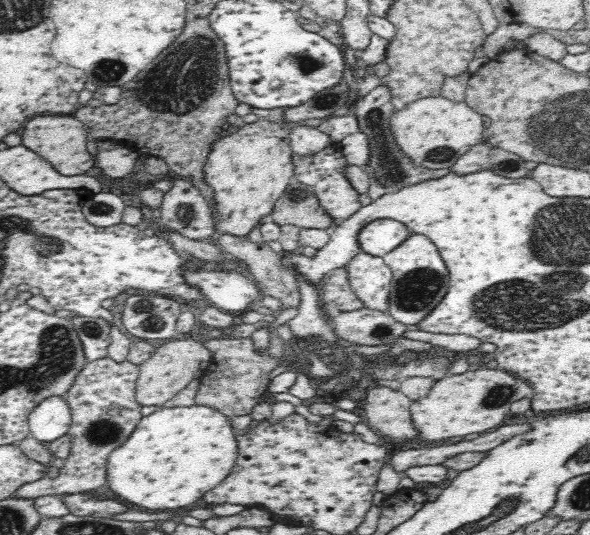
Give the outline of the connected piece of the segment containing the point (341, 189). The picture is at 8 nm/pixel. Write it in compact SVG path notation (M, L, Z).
M334 143L326 146L320 152L310 154L310 156L297 156L297 154L293 154L292 161L294 161L295 165L293 181L312 187L322 208L333 220L333 225L344 222L346 218L350 218L354 212L360 210L361 205L358 201L359 192L344 177L344 168L350 166L350 164L345 159L339 144Z

